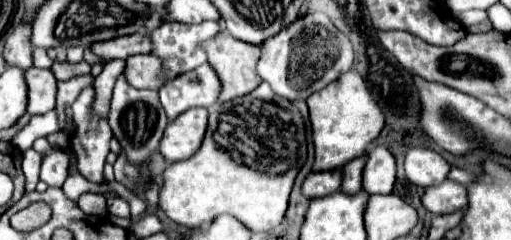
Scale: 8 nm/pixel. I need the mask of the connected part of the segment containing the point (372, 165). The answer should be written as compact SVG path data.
M377 145L367 159L363 171L363 191L369 195L373 193L391 193L395 185L395 157L385 145Z

